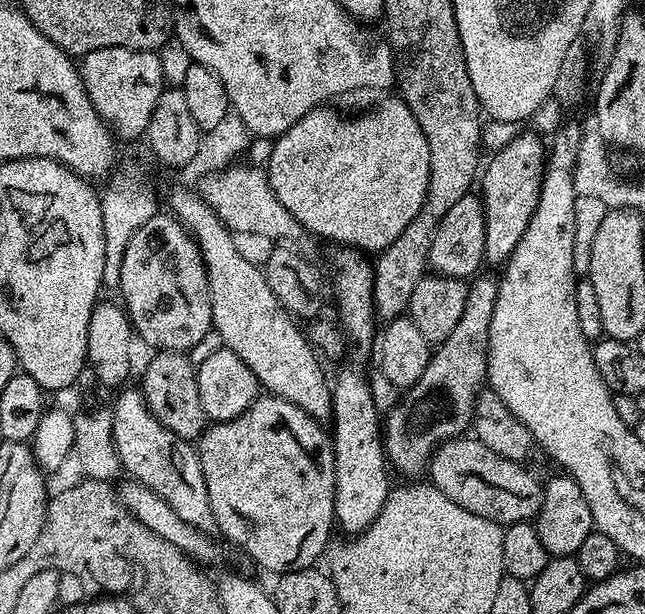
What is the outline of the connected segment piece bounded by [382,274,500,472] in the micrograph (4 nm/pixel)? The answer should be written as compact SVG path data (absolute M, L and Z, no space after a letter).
M477 275L468 284L462 318L458 318L458 326L450 330L448 337L435 345L422 378L418 378L418 382L403 393L402 402L395 409L387 413L382 439L387 459L395 469L420 472L424 468L425 471L432 453L445 440L463 437L469 431L476 396L488 379L490 318L494 318L494 306L498 302L500 289L500 281L495 275L484 275Z

